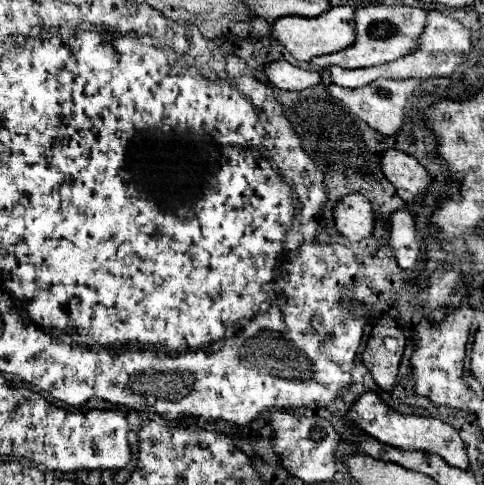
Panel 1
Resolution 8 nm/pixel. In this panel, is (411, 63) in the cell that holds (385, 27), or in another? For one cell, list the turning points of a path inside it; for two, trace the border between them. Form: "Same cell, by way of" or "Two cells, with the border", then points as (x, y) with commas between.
Two cells, with the border (347, 68), (377, 66), (378, 64), (393, 62), (409, 54), (416, 48), (420, 34), (424, 31), (427, 10)

